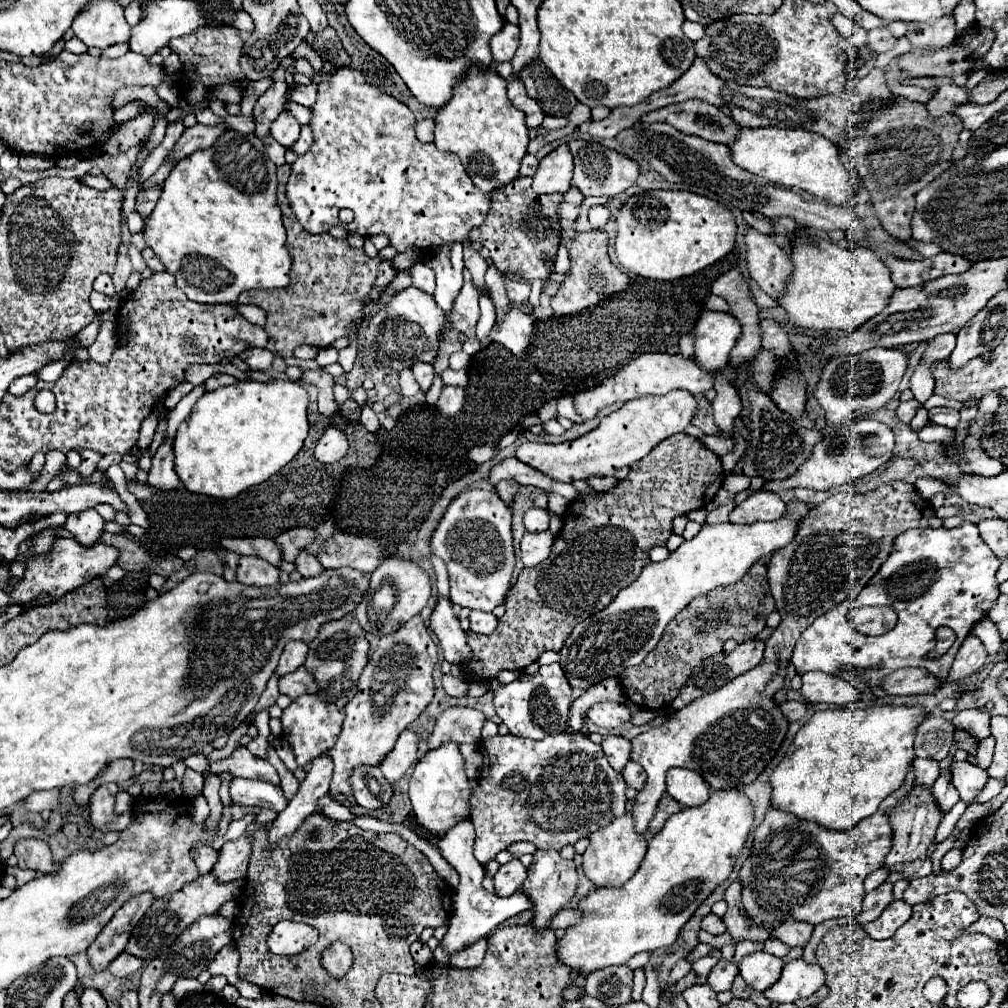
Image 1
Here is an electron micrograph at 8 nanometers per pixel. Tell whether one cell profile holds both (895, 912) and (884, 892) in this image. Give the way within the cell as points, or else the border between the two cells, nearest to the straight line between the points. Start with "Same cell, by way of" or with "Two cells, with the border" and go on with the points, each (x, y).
Two cells, with the border (864, 926), (875, 921), (884, 912), (884, 909), (892, 901), (895, 901)

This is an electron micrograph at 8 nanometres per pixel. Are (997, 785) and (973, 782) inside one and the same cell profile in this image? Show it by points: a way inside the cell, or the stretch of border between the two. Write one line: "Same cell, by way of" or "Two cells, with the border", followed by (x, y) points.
Two cells, with the border (971, 804), (971, 802), (980, 794), (982, 789), (985, 787), (989, 780), (989, 777)

